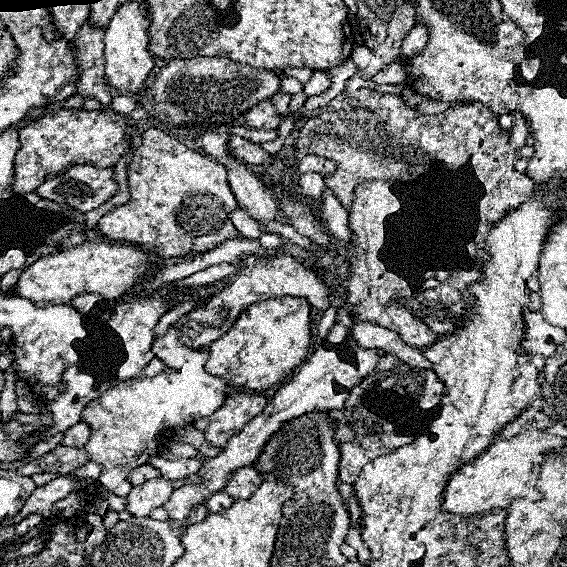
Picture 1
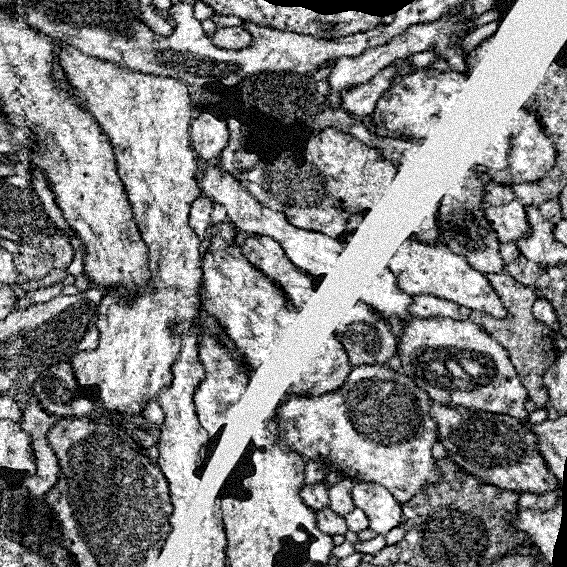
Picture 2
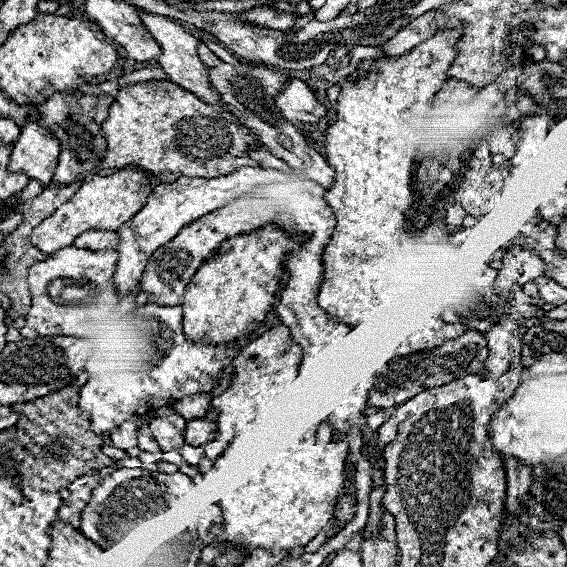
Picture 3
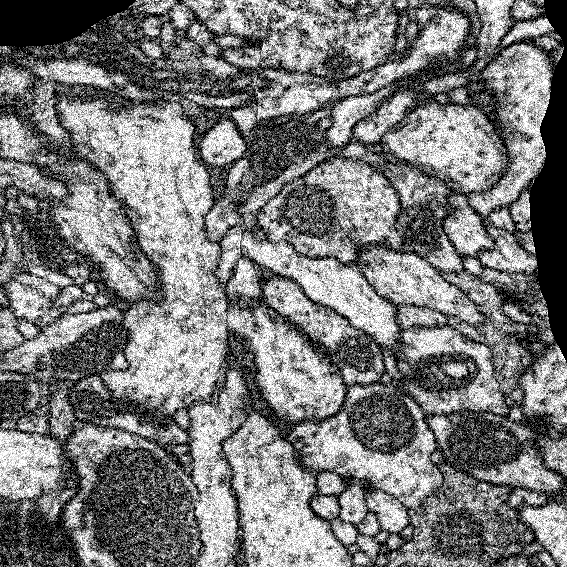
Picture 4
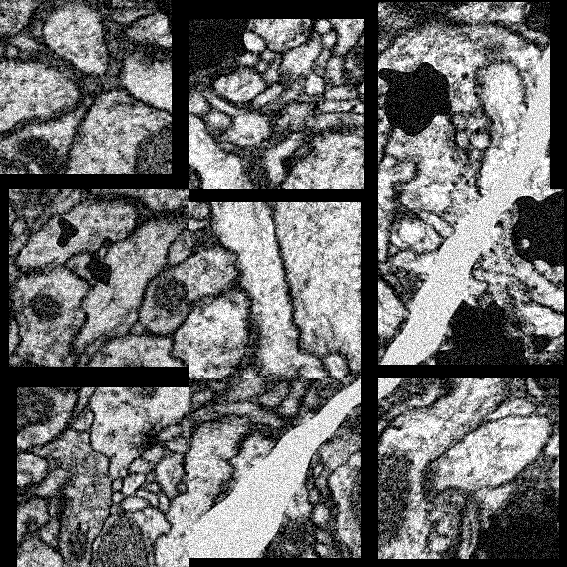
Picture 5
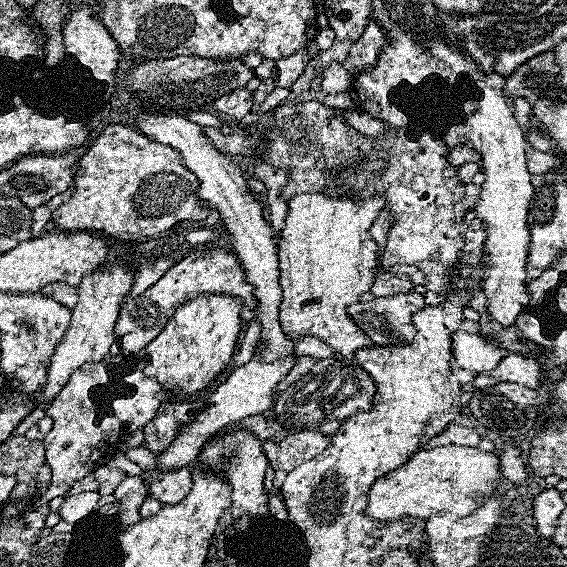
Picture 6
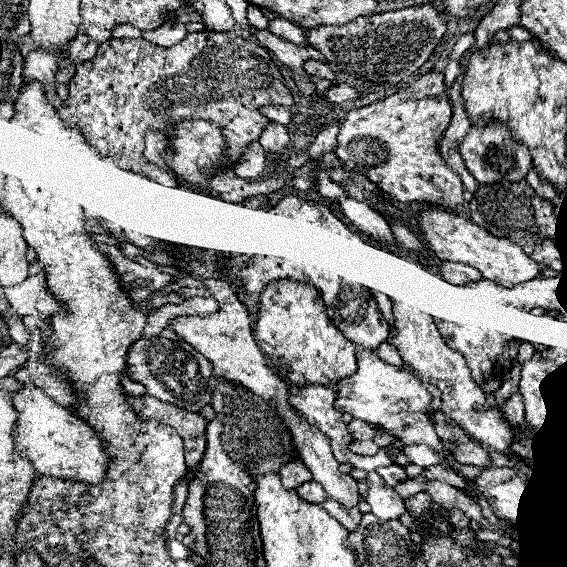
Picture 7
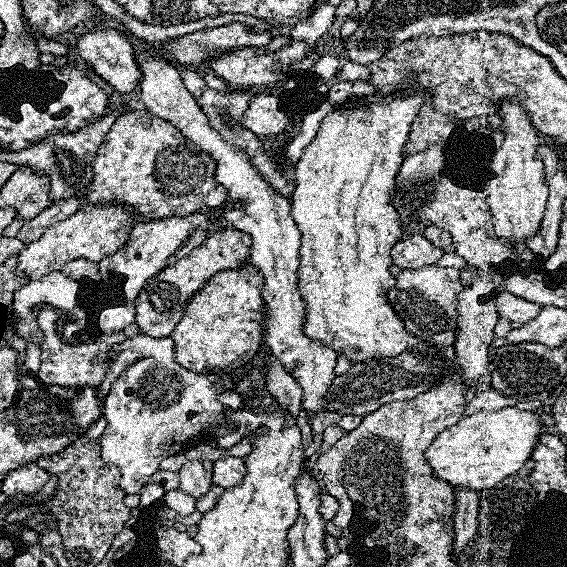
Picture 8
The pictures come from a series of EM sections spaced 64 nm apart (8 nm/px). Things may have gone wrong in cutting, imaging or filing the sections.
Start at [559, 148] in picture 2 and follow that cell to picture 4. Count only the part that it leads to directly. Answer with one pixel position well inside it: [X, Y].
[530, 119]

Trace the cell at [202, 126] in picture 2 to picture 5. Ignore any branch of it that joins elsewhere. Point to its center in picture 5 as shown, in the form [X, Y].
[249, 128]

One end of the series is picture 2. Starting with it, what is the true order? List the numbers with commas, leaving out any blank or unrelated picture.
2, 4, 3, 8, 5, 6, 1, 7

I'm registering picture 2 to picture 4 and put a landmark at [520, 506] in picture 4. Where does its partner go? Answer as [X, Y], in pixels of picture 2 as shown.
[526, 514]

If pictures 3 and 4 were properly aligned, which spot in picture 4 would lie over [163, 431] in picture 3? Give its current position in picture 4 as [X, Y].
[357, 510]

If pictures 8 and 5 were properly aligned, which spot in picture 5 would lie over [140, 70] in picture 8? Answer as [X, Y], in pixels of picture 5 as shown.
[114, 54]

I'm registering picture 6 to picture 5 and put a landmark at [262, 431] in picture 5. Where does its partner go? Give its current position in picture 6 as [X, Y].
[250, 454]

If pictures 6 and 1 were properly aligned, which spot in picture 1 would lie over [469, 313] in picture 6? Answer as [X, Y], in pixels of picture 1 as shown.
[530, 283]

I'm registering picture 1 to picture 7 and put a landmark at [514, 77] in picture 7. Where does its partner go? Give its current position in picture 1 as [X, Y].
[72, 139]

